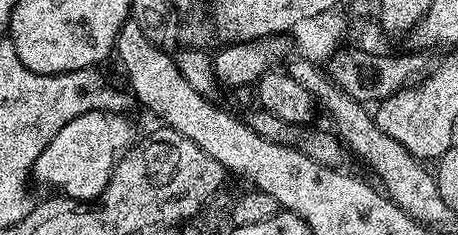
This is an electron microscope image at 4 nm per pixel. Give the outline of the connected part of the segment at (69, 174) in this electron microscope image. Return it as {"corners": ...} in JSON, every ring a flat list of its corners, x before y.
{"corners":[[103,109,77,115,41,151,35,161,34,180,52,185,52,190,62,191,74,201,94,201,102,195,115,169,116,160,131,148,136,140,135,129,123,113,106,113]]}

